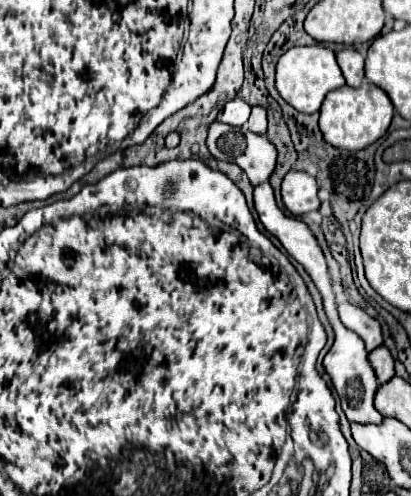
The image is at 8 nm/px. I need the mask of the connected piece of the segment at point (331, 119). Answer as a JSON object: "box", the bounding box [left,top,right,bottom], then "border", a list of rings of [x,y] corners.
{"box":[318,80,394,152],"border":[[[364,80],[358,88],[342,86],[342,88],[328,92],[322,102],[322,108],[320,108],[318,126],[320,126],[324,140],[330,146],[334,146],[338,150],[354,152],[354,150],[362,150],[362,148],[370,146],[378,138],[382,138],[390,126],[392,114],[394,114],[394,106],[392,106],[390,98],[386,96],[386,92],[378,86],[374,86],[372,82]]]}

